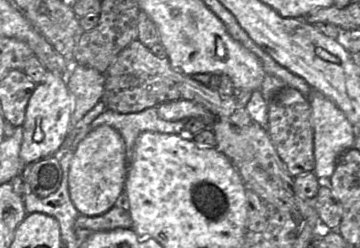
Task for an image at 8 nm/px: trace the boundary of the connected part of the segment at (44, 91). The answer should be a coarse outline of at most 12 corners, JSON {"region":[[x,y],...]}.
{"region":[[47,71],[22,124],[25,164],[53,156],[69,131],[73,96]]}

